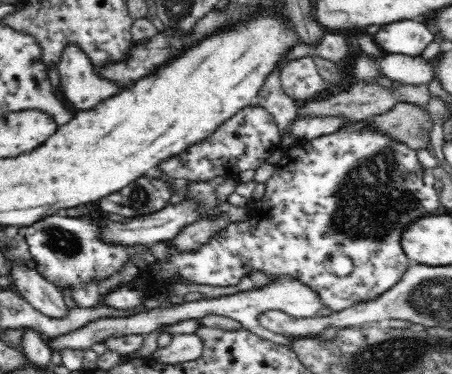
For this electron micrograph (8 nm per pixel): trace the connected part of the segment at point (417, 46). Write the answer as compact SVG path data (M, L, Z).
M406 19L381 25L372 36L380 50L386 53L421 56L423 50L436 40L424 20Z

